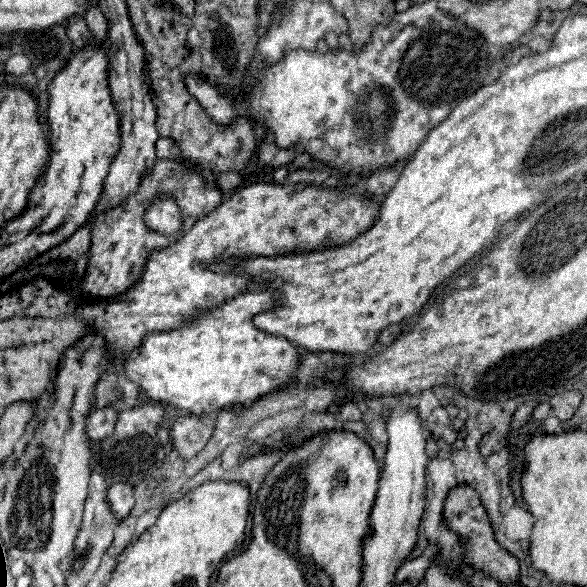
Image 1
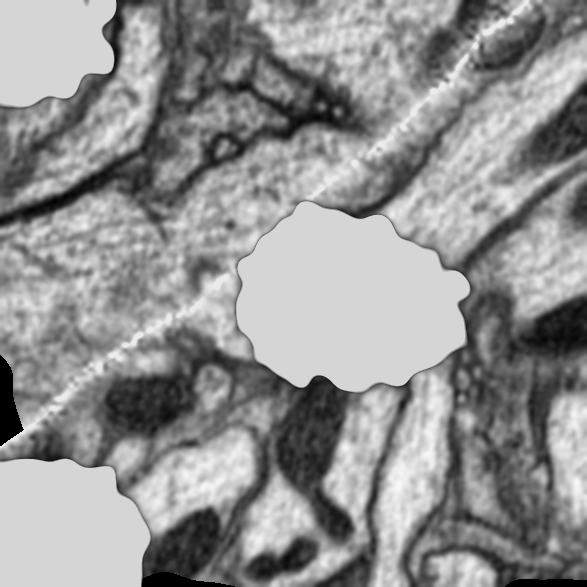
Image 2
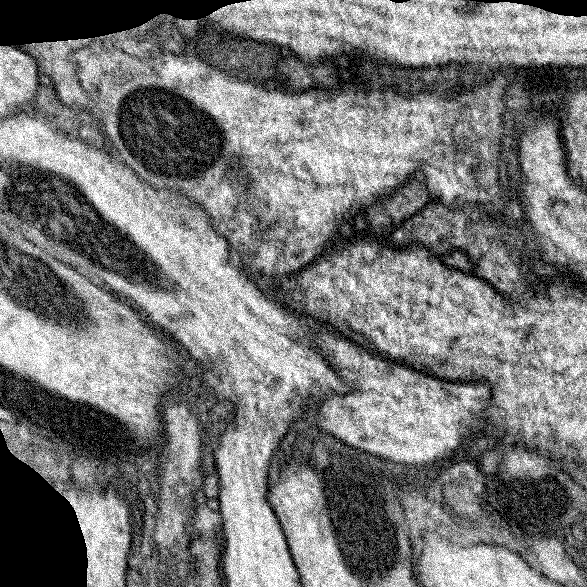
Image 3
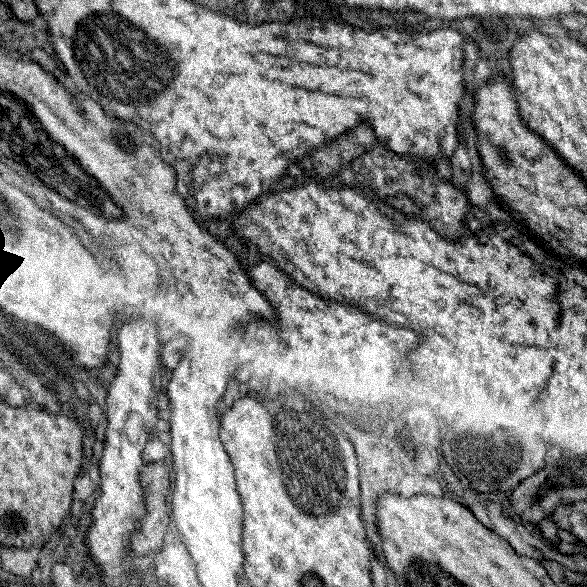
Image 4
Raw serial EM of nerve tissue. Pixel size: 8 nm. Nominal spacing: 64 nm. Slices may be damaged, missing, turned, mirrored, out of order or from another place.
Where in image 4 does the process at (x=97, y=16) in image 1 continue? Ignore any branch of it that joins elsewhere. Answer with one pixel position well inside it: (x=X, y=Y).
(x=233, y=103)

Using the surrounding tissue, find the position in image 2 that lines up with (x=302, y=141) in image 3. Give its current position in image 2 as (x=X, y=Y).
(x=377, y=24)

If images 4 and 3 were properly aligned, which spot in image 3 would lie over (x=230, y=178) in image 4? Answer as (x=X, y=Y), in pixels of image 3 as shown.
(x=283, y=246)

